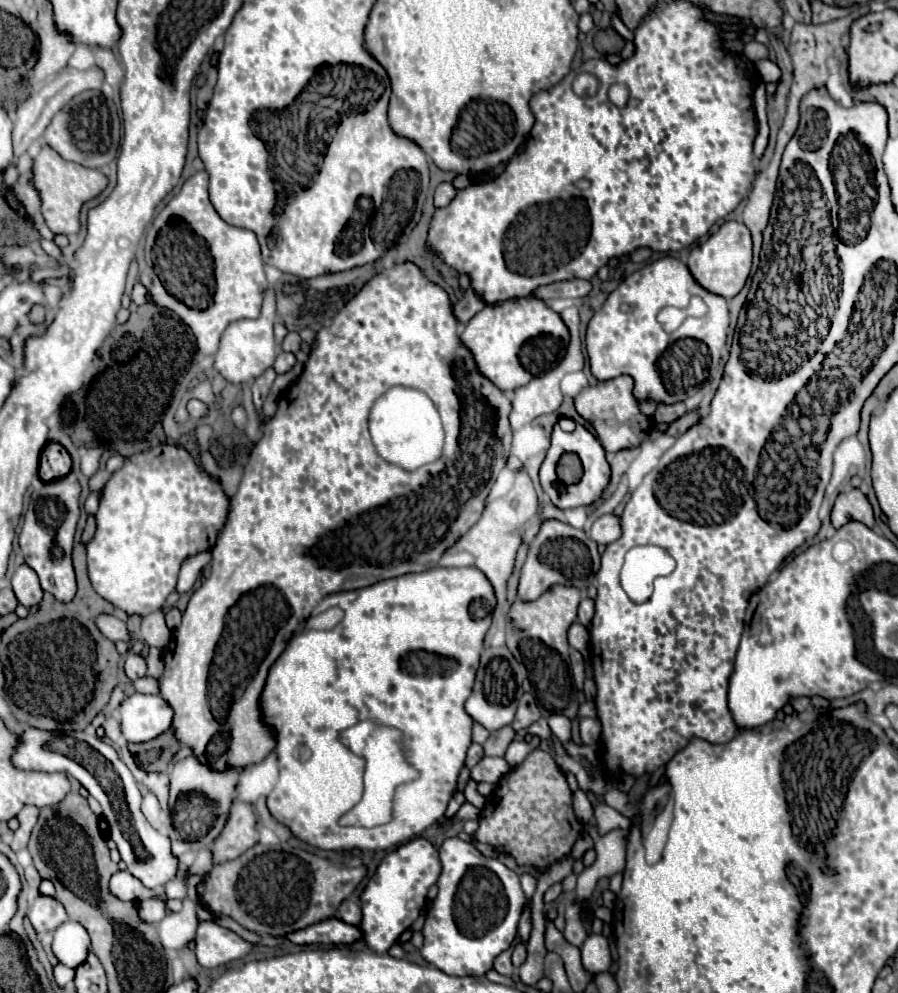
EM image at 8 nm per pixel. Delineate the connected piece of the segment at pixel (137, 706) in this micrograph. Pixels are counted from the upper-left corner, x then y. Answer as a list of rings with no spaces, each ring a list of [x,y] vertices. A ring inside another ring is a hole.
[[[134,693],[120,703],[120,731],[130,743],[144,743],[172,725],[172,709],[160,695]]]

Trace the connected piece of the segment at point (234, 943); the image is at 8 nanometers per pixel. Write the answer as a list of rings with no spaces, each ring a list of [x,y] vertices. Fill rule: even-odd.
[[[202,921],[194,937],[194,953],[202,967],[220,967],[234,959],[242,959],[250,951],[250,943],[240,939],[230,929],[214,921]]]

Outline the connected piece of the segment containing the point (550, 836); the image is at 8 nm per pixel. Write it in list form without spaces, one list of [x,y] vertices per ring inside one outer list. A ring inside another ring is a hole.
[[[534,749],[494,789],[494,795],[481,811],[475,839],[518,857],[520,865],[532,865],[538,871],[544,871],[572,851],[580,833],[582,823],[578,817],[574,819],[572,791],[562,769],[550,753]]]

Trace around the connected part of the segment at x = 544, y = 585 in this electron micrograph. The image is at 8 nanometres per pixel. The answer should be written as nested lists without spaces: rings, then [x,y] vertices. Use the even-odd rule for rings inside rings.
[[[546,519],[542,521],[538,535],[530,543],[528,557],[520,575],[518,597],[524,601],[538,599],[556,583],[584,589],[588,587],[588,577],[594,573],[594,559],[600,559],[596,543],[582,529],[574,529],[558,519]]]

